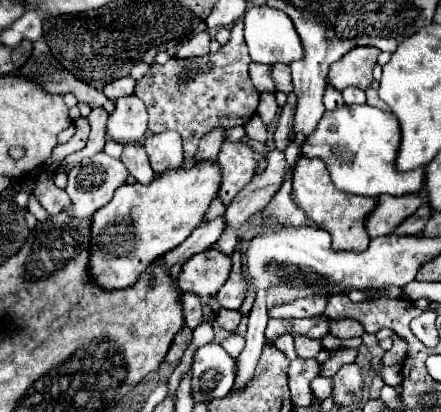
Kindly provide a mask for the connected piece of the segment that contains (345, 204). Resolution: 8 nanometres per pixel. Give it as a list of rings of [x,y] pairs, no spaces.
[[[298,157],[294,165],[294,179],[292,179],[292,201],[306,213],[310,221],[314,221],[318,227],[326,229],[332,235],[332,249],[338,251],[364,251],[370,243],[370,237],[364,229],[364,219],[374,209],[376,197],[358,197],[358,195],[346,195],[338,189],[334,189],[326,167],[318,159]]]

